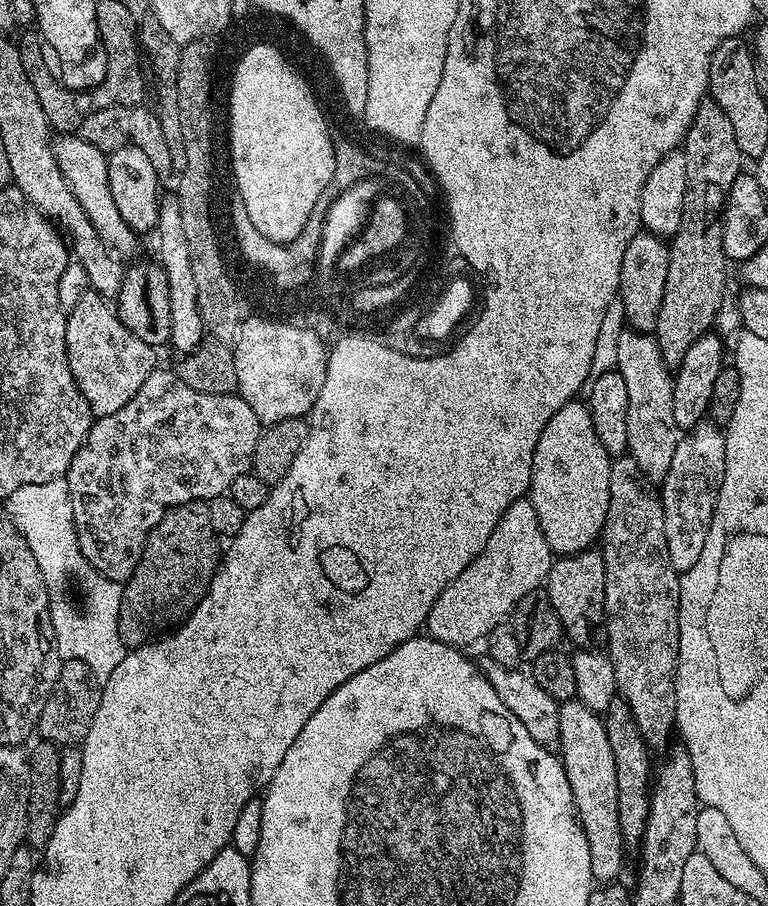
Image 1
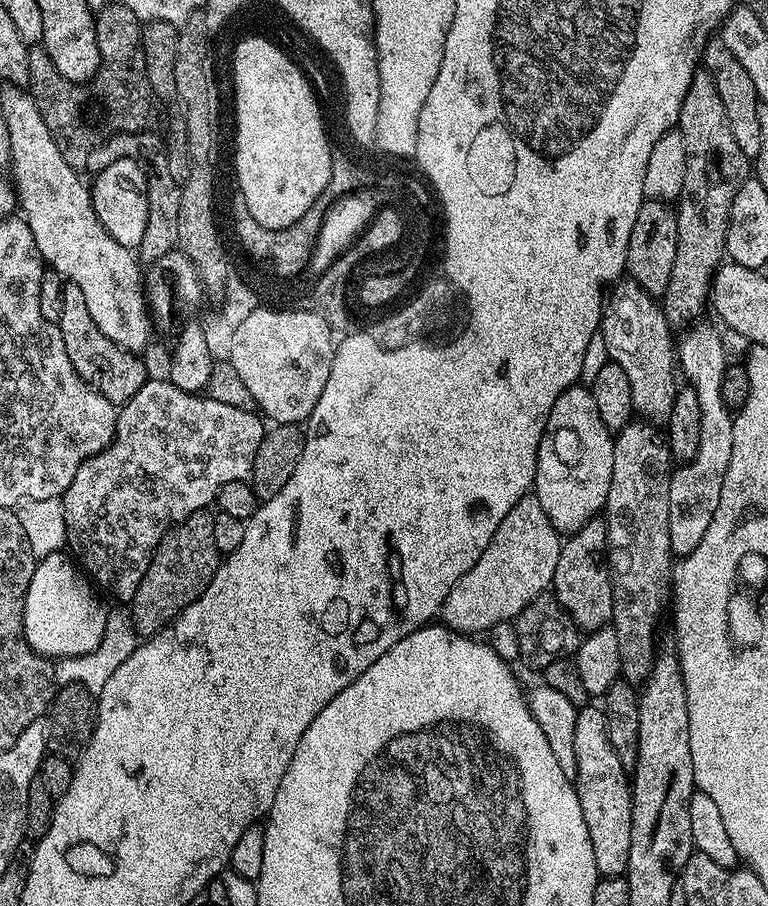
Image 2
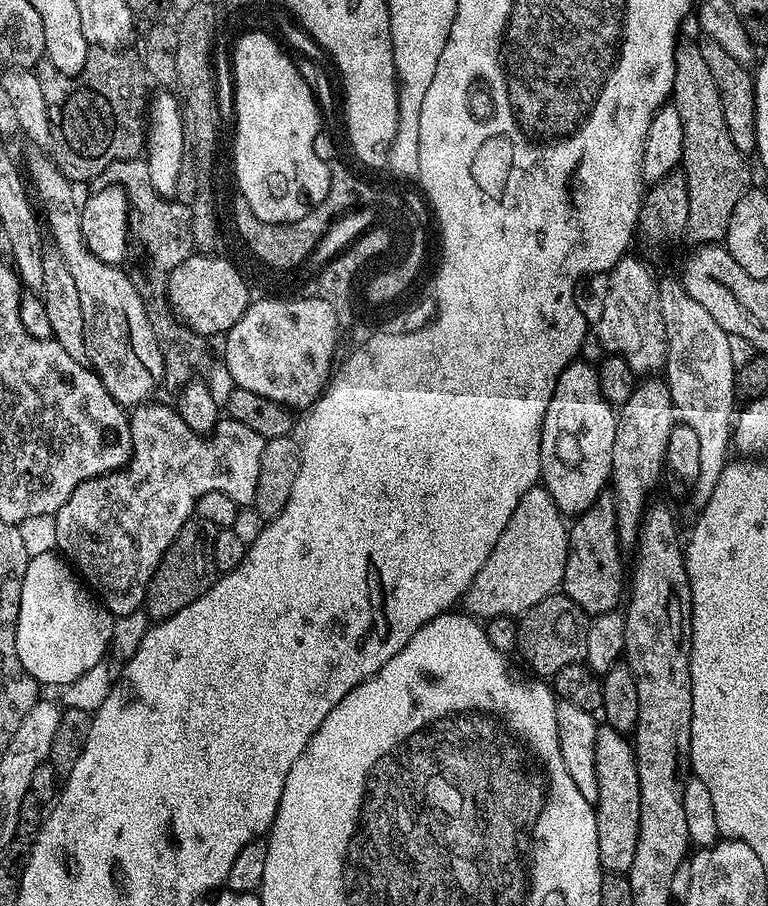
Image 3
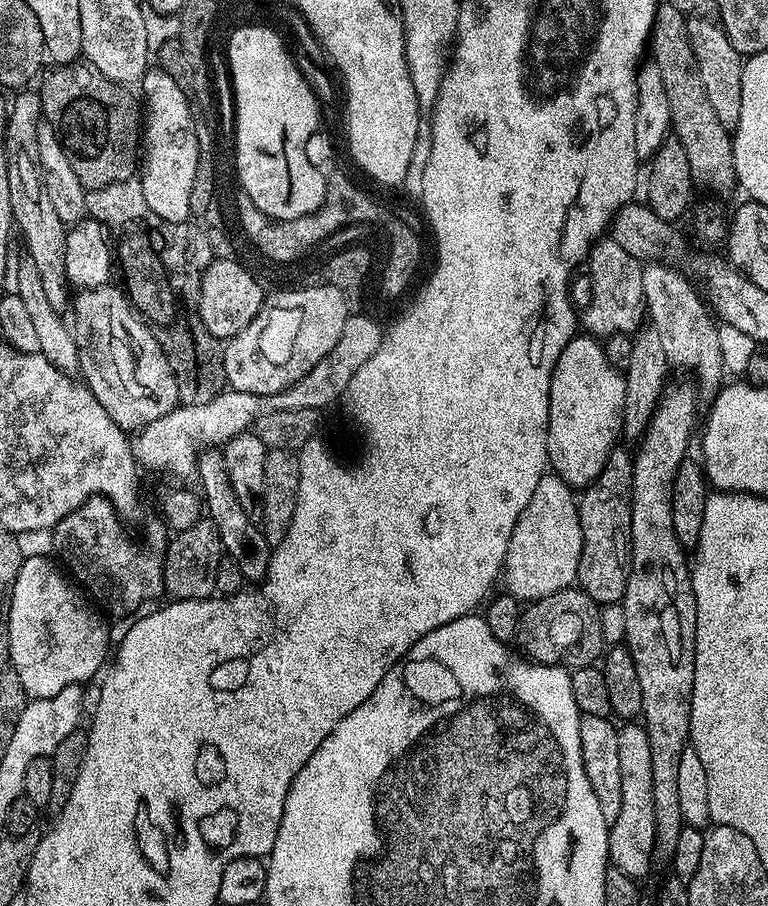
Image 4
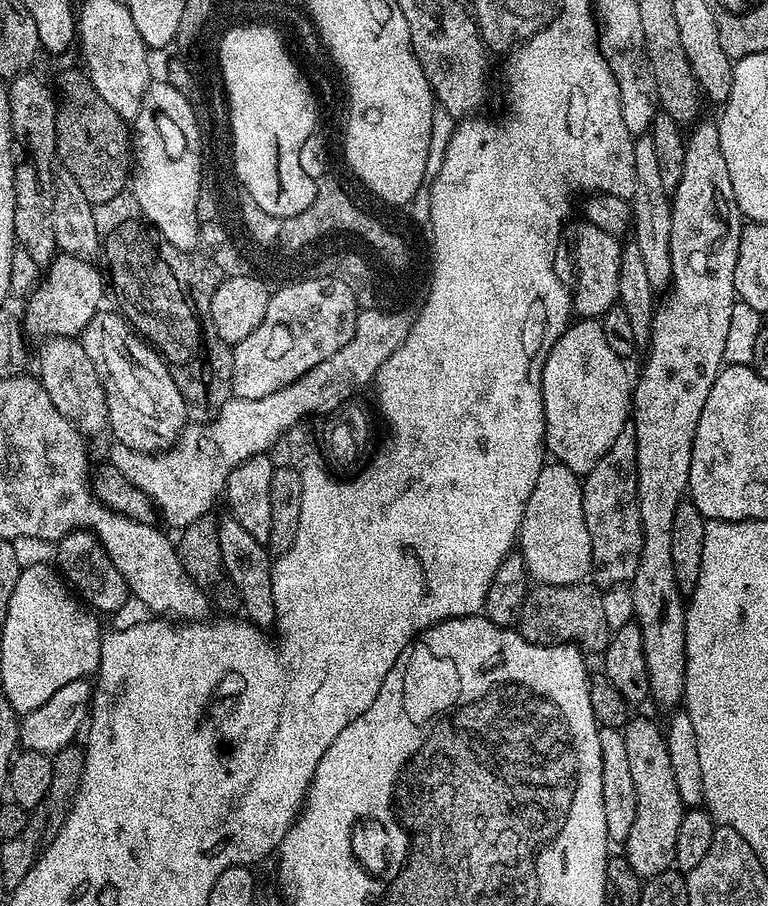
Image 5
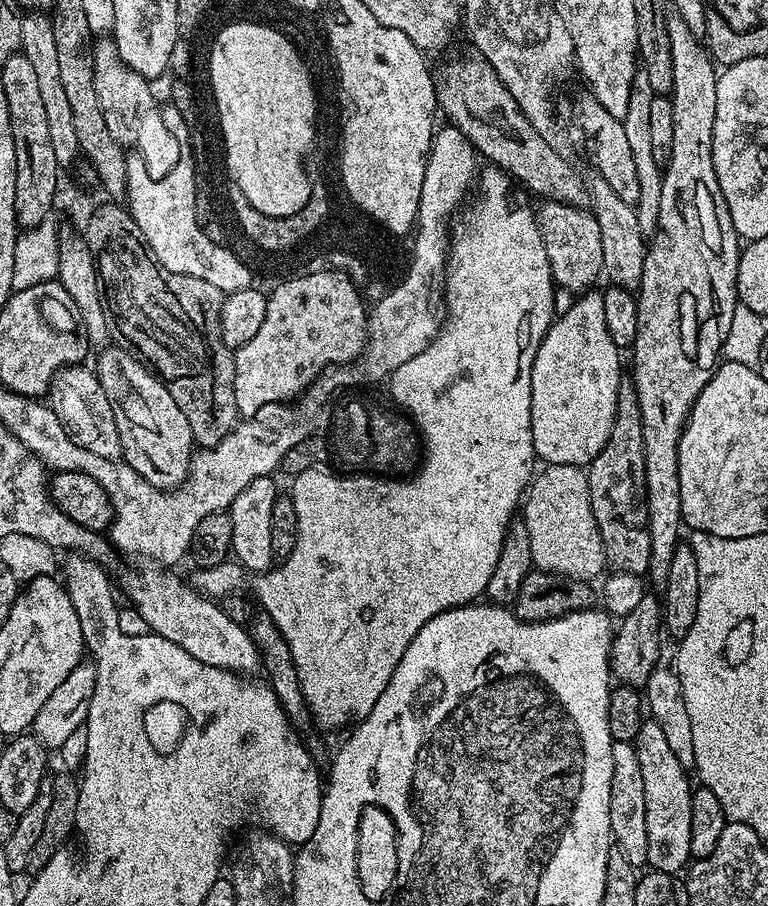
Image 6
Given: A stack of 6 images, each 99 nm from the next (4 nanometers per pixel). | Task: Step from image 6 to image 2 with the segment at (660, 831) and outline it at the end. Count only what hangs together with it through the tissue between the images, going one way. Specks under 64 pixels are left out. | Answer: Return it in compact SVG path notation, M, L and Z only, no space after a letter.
M584 706L577 711L574 724L574 754L576 755L576 793L590 830L590 846L594 846L594 862L601 877L624 876L630 858L630 822L632 821L632 786L629 773L618 762L614 746L606 734L606 714L603 707Z

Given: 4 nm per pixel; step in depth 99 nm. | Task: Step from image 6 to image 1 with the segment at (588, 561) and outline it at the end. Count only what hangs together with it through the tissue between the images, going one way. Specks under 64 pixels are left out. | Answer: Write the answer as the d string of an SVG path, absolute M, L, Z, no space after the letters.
M531 499L514 501L502 514L498 526L494 526L494 534L490 534L490 542L482 554L438 594L428 615L427 635L461 650L467 649L467 644L479 640L481 643L490 630L511 617L517 602L547 581L553 559L554 553L546 542L546 534L542 534L538 510L534 510Z

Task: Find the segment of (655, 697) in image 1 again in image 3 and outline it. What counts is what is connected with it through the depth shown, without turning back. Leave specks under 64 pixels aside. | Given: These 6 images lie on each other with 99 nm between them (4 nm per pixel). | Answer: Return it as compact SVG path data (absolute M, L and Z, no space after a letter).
M660 378L641 379L632 389L630 398L619 405L610 480L614 485L616 525L621 545L635 545L639 541L644 513L648 511L653 499L652 491L659 486L660 480L662 484L662 477L665 475L666 446L670 442L670 430L677 422L676 405L672 402L667 383Z

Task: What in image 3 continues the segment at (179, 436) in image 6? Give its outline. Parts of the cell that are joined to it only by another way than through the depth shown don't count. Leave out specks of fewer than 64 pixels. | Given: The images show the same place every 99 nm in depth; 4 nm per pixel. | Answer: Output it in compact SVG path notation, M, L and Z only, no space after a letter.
M32 156L26 164L26 176L34 189L34 196L40 199L44 207L46 218L46 232L52 235L55 251L66 258L66 266L78 286L78 298L82 302L82 322L84 323L84 341L86 342L86 360L96 377L106 386L106 390L125 406L143 404L153 399L152 391L156 388L158 381L164 375L164 361L162 360L163 347L161 342L156 341L157 329L152 329L152 320L144 309L144 300L136 289L136 284L123 271L123 267L115 264L107 264L99 260L86 246L82 238L82 222L80 221L80 210L78 200L72 197L73 181L67 180L57 168L55 159L44 156Z

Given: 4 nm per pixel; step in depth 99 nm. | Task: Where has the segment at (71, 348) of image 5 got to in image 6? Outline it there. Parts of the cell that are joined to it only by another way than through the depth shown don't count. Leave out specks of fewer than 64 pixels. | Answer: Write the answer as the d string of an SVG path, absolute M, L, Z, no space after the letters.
M83 363L69 364L56 373L50 389L50 407L71 436L72 441L102 458L121 459L118 422L114 422L114 410L99 375Z

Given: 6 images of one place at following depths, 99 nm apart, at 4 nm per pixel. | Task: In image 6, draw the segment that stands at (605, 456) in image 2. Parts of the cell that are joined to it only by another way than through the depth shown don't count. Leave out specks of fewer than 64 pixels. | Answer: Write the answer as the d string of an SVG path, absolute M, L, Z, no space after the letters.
M589 290L583 294L577 295L576 300L568 309L561 311L559 315L553 319L552 325L548 328L548 333L542 338L542 342L538 346L538 354L534 358L534 370L530 374L530 422L532 423L532 437L534 438L534 450L537 457L545 465L550 464L569 464L575 468L587 466L592 463L592 459L600 453L602 446L606 446L606 442L610 438L610 430L614 426L614 414L618 406L618 386L622 379L620 373L620 356L621 349L614 346L614 342L610 342L610 333L606 330L605 308L602 307L602 295L599 291Z

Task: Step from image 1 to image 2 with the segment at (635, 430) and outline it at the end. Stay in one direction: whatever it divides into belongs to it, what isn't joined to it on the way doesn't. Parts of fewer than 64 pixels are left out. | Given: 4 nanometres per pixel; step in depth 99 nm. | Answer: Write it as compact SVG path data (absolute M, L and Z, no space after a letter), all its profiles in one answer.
M621 278L611 285L610 291L612 293L609 296L607 293L606 303L602 308L602 323L599 330L605 338L609 361L622 366L623 372L626 373L626 378L630 382L630 398L635 415L648 422L667 421L678 391L678 352L674 347L674 336L672 340L674 329L664 317L664 309L658 303L657 297L642 290L638 282L630 278Z

